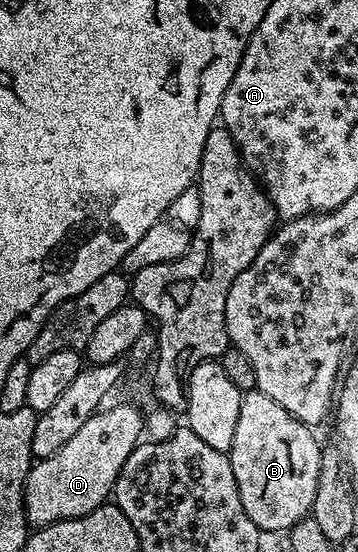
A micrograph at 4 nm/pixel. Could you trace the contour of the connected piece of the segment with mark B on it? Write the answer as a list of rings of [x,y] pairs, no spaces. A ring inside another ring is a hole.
[[[249,391],[242,396],[235,439],[231,439],[229,462],[235,471],[243,511],[266,534],[280,529],[289,531],[304,517],[310,516],[315,487],[319,483],[322,446],[313,438],[314,430],[295,419],[275,399]]]

